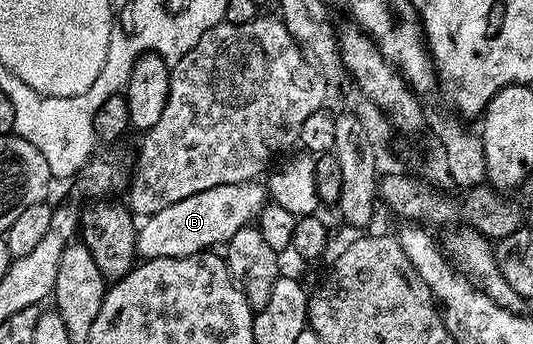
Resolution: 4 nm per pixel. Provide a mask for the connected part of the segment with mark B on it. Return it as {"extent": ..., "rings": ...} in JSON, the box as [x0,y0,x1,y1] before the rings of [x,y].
{"extent":[137,179,267,259],"rings":[[[258,179],[228,183],[200,191],[200,195],[188,195],[188,199],[180,199],[180,203],[172,203],[172,207],[164,207],[164,211],[156,211],[141,222],[137,230],[137,256],[142,259],[187,257],[225,246],[232,235],[236,235],[236,231],[257,222],[267,203],[267,186]]]}

